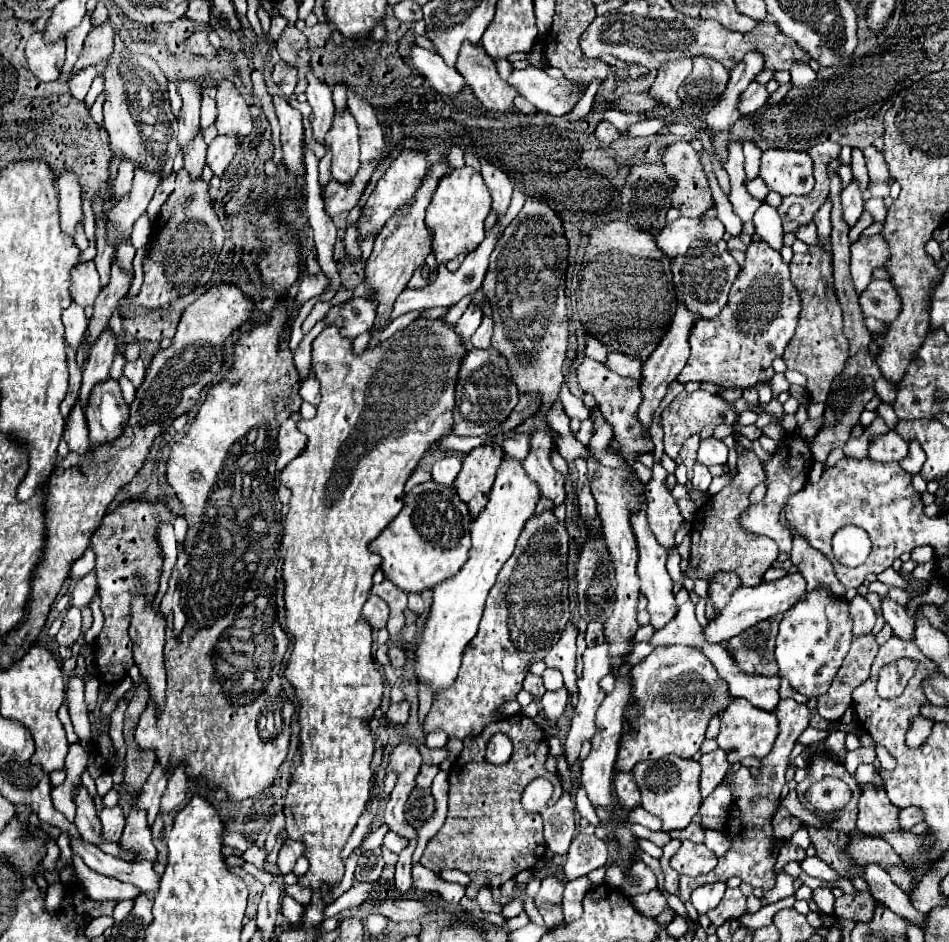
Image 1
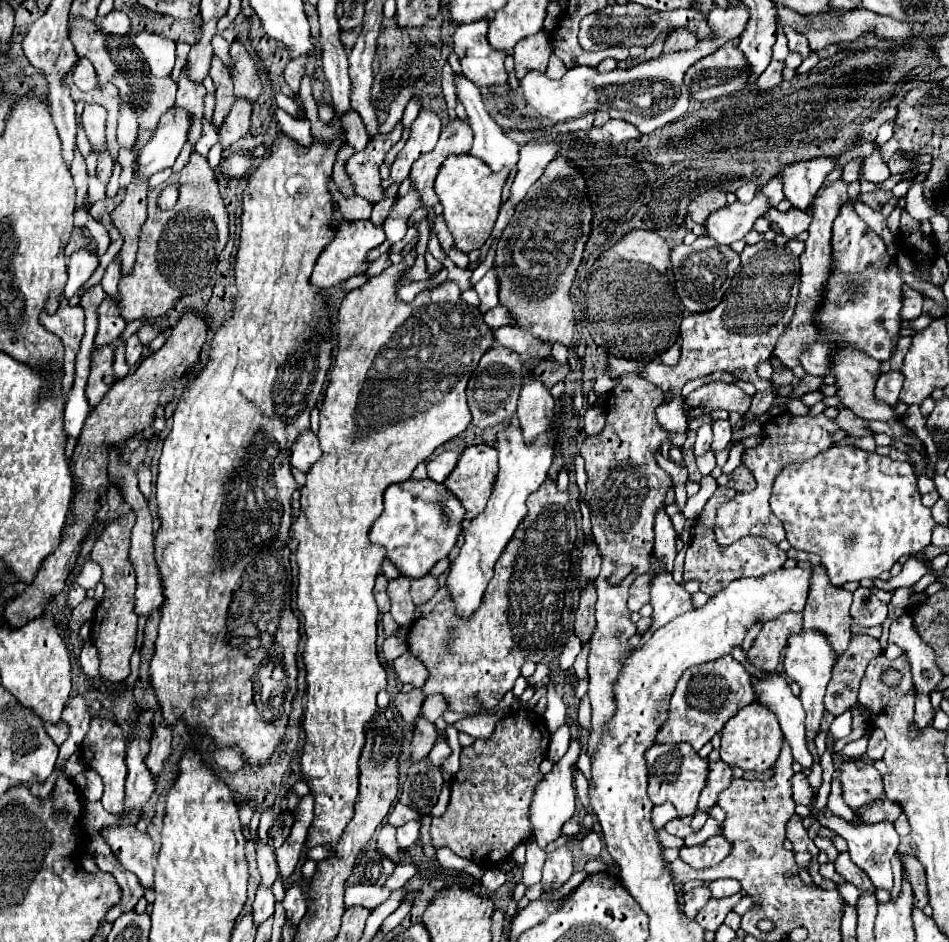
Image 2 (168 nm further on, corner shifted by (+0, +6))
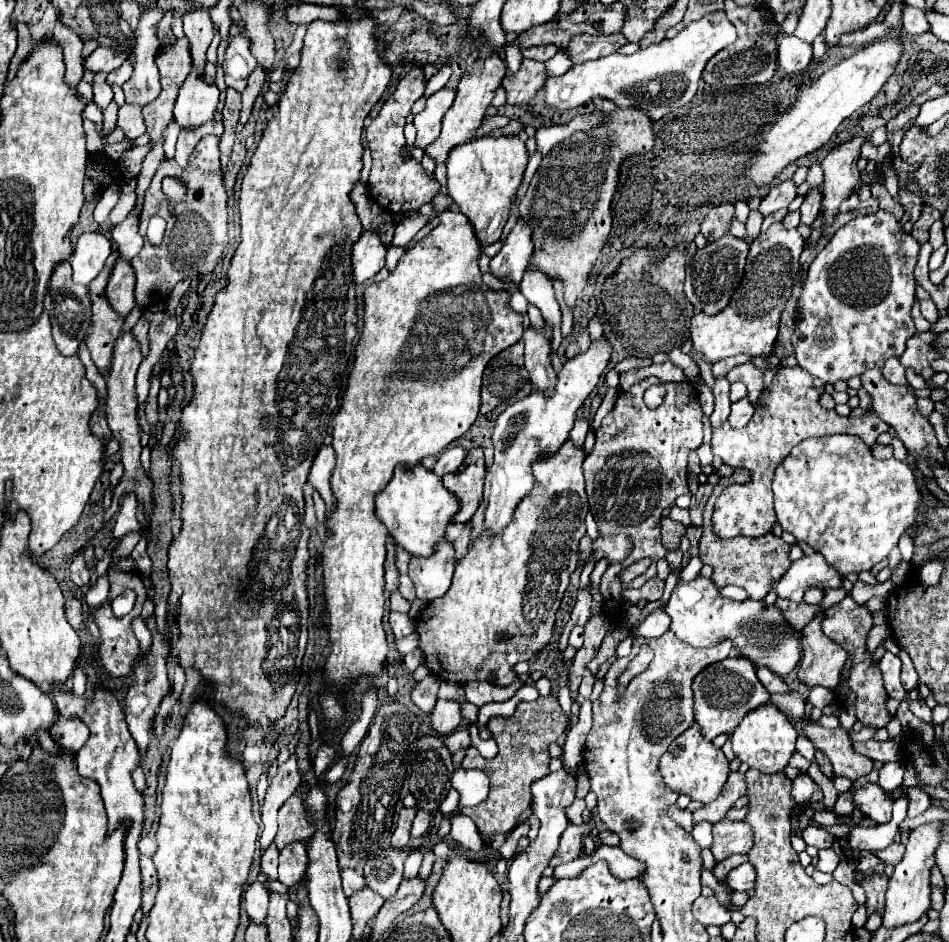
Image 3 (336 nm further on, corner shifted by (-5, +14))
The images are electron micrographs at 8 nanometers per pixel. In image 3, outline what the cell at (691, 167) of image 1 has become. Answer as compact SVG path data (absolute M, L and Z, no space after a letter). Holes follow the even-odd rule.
M731 203L717 205L707 213L705 221L701 223L701 233L707 237L707 241L715 241L729 231L733 217L735 217L735 207Z

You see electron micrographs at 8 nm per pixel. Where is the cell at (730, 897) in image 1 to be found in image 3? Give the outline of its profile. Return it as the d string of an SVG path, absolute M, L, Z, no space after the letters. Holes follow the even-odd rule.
M697 897L693 903L693 917L701 923L701 925L725 925L731 921L731 915L727 913L727 909L717 901L717 897Z

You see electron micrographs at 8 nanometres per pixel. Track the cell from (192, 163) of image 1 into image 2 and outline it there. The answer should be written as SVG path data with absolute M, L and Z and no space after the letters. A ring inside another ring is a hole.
M184 71L180 75L180 81L178 81L178 93L176 93L176 103L186 109L190 113L190 119L192 119L192 125L190 125L190 131L188 131L188 143L194 147L196 141L200 139L202 135L202 117L204 117L204 87L202 85L196 85L192 81L188 81L184 77Z

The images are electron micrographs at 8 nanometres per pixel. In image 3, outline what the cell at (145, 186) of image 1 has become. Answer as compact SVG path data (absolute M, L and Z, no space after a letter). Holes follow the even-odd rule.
M193 69L179 89L175 103L175 121L183 129L195 129L205 121L213 119L215 107L219 103L219 89L215 83L205 81L205 73Z

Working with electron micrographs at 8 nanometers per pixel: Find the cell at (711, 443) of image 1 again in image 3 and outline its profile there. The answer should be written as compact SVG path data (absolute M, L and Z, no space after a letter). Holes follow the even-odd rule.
M747 397L745 399L741 399L741 401L737 401L737 403L733 403L731 405L731 415L729 415L729 423L731 423L731 427L733 429L739 429L739 427L743 427L743 425L747 425L749 421L751 421L751 417L753 417L753 405L747 401Z

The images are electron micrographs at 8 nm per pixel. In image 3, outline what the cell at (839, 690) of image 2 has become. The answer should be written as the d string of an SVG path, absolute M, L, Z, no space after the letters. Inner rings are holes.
M875 625L869 633L869 639L867 639L867 645L871 651L875 651L883 641L889 639L889 627L887 625Z

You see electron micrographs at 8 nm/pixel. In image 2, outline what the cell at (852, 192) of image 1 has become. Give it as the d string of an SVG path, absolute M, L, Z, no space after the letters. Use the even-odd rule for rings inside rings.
M846 201L842 205L832 231L832 255L834 255L834 273L824 293L824 307L814 317L814 323L820 327L822 335L800 357L802 367L814 375L822 377L830 373L830 351L836 341L850 341L870 357L878 361L890 359L890 349L898 339L900 331L900 285L896 263L886 253L884 241L868 229L868 225L858 217L854 203Z

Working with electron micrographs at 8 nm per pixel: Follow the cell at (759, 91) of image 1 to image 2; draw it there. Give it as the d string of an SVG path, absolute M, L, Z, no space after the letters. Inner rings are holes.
M772 61L772 63L766 67L766 71L756 79L758 91L766 91L766 89L776 87L776 85L782 81L782 69L784 69L784 63Z

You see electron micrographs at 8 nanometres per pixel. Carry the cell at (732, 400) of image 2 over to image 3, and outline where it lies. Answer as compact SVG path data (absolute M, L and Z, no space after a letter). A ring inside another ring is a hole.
M745 363L745 365L739 365L739 367L733 367L729 373L727 373L727 379L731 383L735 381L741 381L747 385L747 391L749 391L749 401L755 403L757 397L761 395L763 391L763 371L759 367L755 367L755 363Z

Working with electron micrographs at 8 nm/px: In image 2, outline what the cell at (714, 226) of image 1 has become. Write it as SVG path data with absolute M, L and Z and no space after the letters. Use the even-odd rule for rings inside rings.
M756 195L750 203L734 201L732 205L710 213L704 223L704 231L708 237L718 241L718 245L732 245L742 239L752 229L752 223L768 209L770 203L764 195Z

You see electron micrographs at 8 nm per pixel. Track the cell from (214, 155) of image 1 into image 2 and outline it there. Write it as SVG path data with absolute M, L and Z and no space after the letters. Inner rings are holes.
M236 99L232 105L232 111L226 117L226 123L222 123L222 129L218 131L220 135L220 145L226 149L232 143L236 143L240 137L244 137L250 129L250 113L252 105L244 99Z

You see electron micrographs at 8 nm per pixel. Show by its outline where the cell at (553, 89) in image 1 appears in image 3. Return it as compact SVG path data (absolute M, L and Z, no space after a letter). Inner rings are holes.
M709 13L703 19L689 23L689 27L685 27L673 39L663 39L661 43L639 49L633 55L611 53L607 57L575 65L561 77L547 79L545 97L551 107L562 111L581 107L593 97L605 97L611 99L615 105L637 107L643 111L645 107L661 107L663 117L671 113L675 105L687 105L695 97L707 61L727 45L735 43L735 39L737 31L727 21L725 13Z

